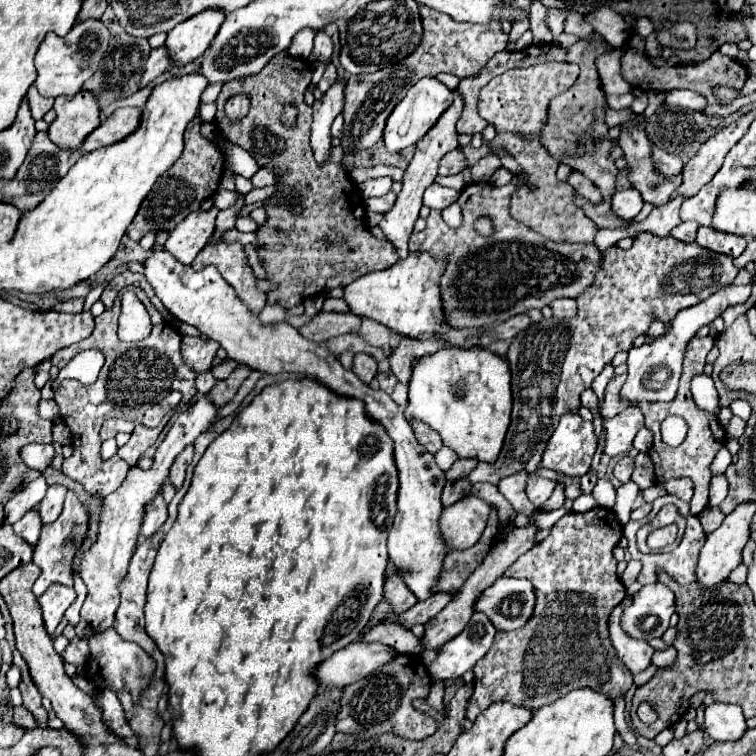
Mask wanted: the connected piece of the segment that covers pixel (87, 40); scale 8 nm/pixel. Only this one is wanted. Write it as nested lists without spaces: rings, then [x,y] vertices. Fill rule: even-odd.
[[[86,20],[78,22],[66,36],[48,34],[42,46],[36,52],[36,88],[44,98],[58,98],[58,96],[74,96],[80,92],[82,84],[96,72],[98,62],[102,60],[108,48],[110,32],[100,20]]]

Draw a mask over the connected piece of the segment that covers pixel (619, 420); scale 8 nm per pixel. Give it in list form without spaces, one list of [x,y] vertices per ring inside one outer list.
[[[632,406],[614,418],[602,420],[602,426],[606,430],[604,454],[618,456],[618,454],[626,454],[632,448],[632,440],[636,432],[645,426],[644,416],[638,406]]]

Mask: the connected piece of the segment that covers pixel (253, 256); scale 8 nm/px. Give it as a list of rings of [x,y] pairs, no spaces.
[[[246,246],[246,254],[250,256],[250,266],[252,266],[252,270],[254,270],[254,276],[256,276],[256,278],[266,280],[268,276],[266,276],[266,272],[264,272],[264,266],[262,266],[262,264],[260,264],[260,260],[258,260],[256,250],[252,250],[252,246]]]

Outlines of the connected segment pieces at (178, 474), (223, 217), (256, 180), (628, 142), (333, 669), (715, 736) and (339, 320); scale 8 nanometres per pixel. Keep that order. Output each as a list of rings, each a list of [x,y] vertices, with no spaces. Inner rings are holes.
[[[190,444],[188,448],[184,448],[184,452],[174,460],[172,468],[170,468],[170,482],[180,488],[182,482],[184,482],[184,474],[186,474],[186,468],[188,464],[192,462],[192,456],[194,456],[194,444]]]
[[[238,194],[236,202],[234,202],[230,208],[218,212],[218,218],[216,218],[216,232],[214,232],[212,238],[222,238],[222,232],[224,232],[224,230],[234,228],[234,220],[236,220],[236,216],[240,214],[242,208],[244,208],[244,194]]]
[[[260,168],[260,172],[252,178],[252,184],[254,184],[256,188],[272,186],[272,184],[276,184],[276,182],[278,182],[278,176],[276,176],[276,172],[270,170],[270,168]]]
[[[628,120],[622,124],[618,144],[628,164],[628,180],[636,188],[644,202],[652,206],[664,206],[670,194],[682,183],[682,174],[664,177],[656,172],[652,162],[652,144],[646,138],[640,120]]]
[[[352,642],[338,650],[332,658],[324,660],[316,668],[316,678],[322,688],[328,684],[344,688],[380,670],[388,664],[388,660],[394,660],[396,654],[398,652],[392,646],[380,642]]]
[[[712,704],[704,718],[704,730],[716,742],[736,742],[748,730],[742,708],[736,704]]]
[[[320,312],[316,314],[308,324],[304,324],[304,328],[300,328],[298,332],[312,340],[312,342],[324,342],[330,340],[334,336],[340,334],[350,334],[354,330],[358,330],[360,326],[360,318],[348,314],[330,314],[330,312]]]

